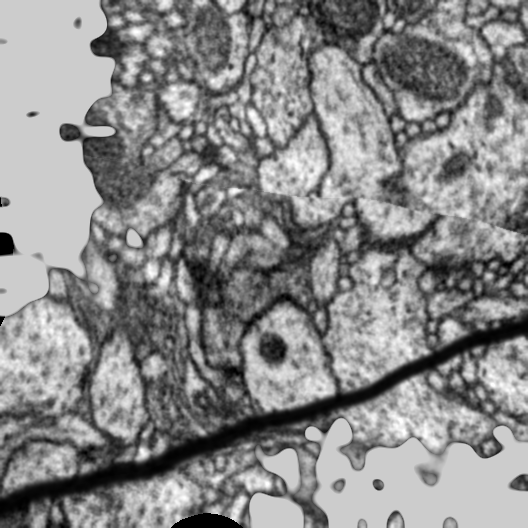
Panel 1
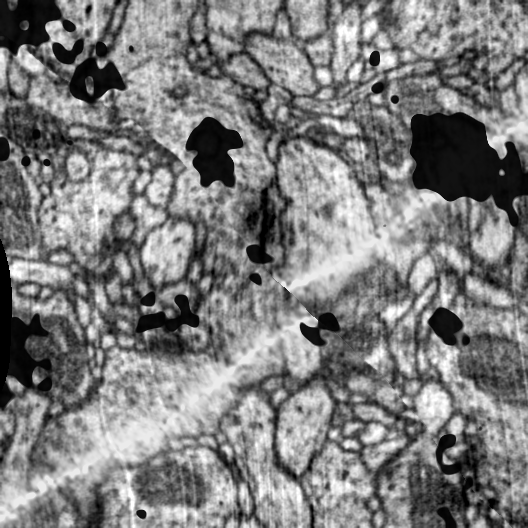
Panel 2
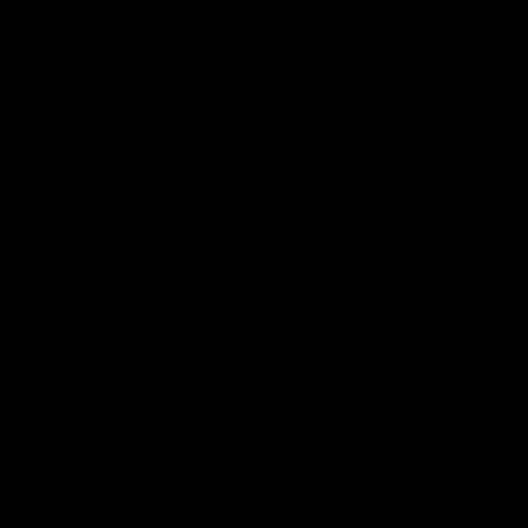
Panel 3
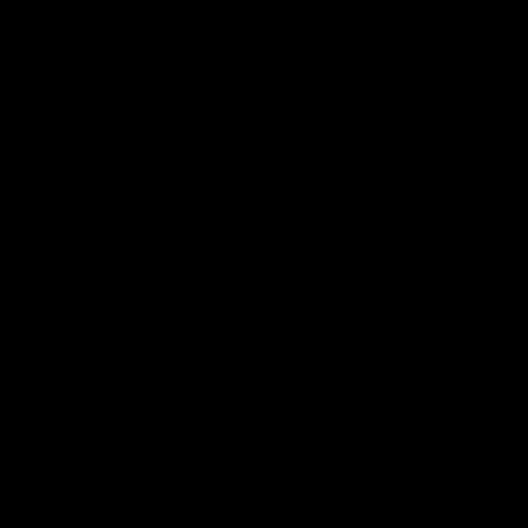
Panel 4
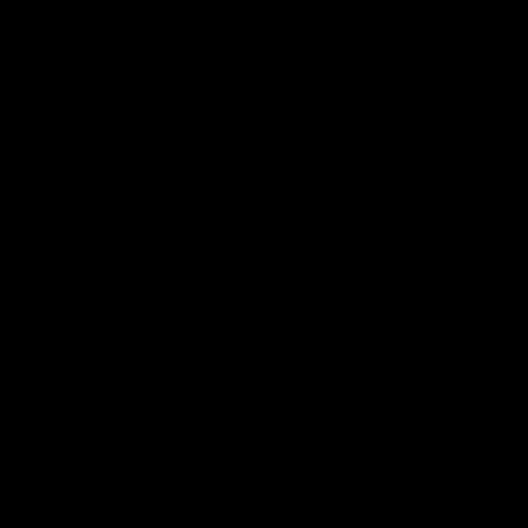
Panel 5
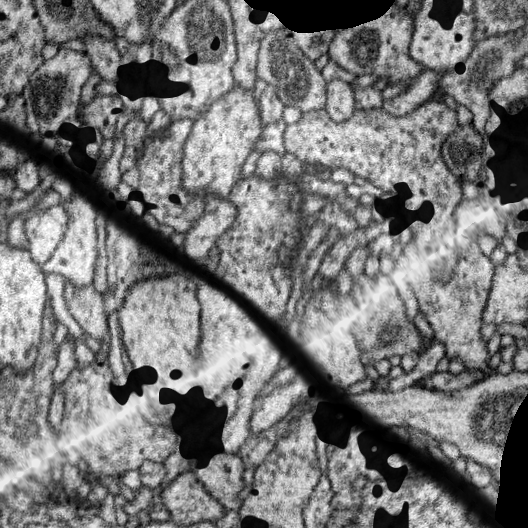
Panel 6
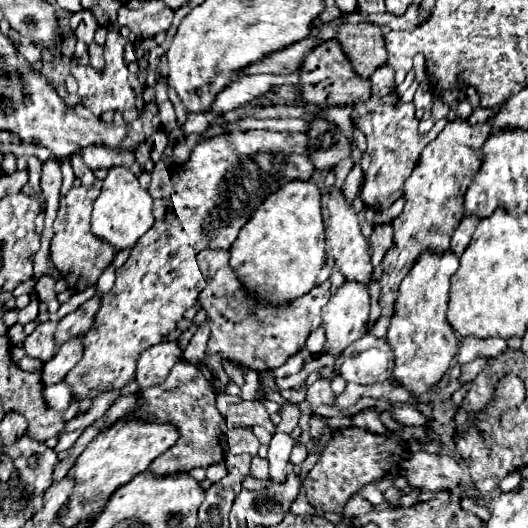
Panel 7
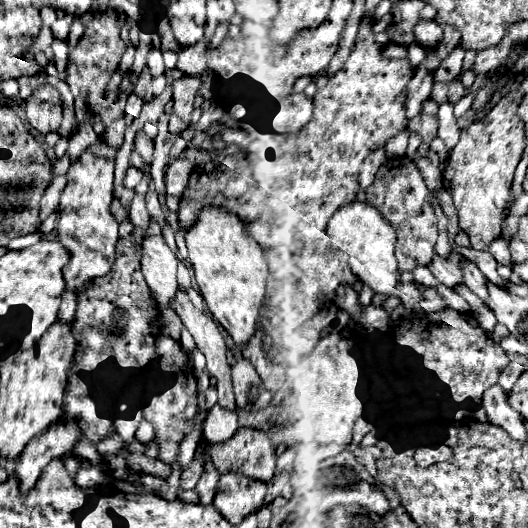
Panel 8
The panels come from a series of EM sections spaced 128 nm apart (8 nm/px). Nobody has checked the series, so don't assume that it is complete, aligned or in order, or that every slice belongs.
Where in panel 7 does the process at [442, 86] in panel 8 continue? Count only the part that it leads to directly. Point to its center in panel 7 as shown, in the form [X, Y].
[17, 336]

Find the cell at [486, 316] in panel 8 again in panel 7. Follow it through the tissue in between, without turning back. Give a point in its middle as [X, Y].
[67, 180]

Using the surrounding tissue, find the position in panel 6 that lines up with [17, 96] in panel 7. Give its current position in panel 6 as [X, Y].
[470, 417]

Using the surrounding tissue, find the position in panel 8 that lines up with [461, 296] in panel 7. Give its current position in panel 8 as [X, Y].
[50, 276]

